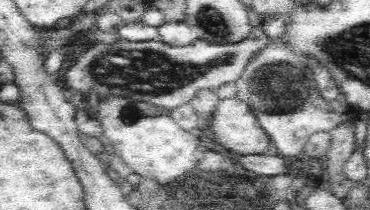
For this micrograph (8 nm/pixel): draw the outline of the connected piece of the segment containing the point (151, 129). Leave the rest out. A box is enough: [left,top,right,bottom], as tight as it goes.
[96,97,200,186]

